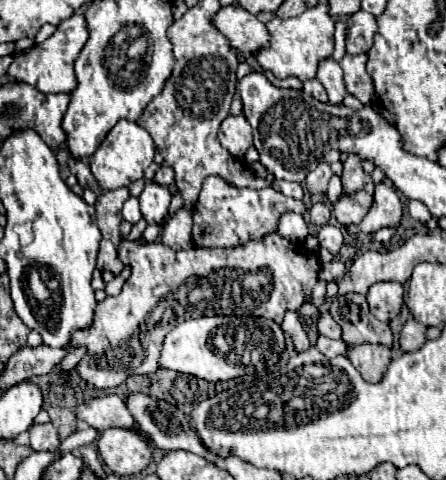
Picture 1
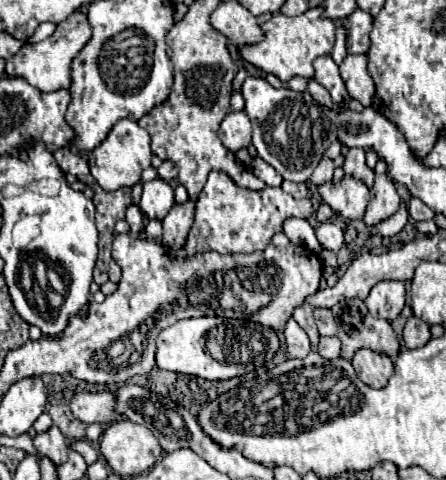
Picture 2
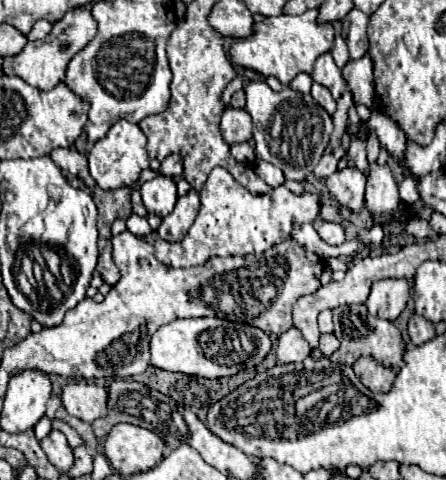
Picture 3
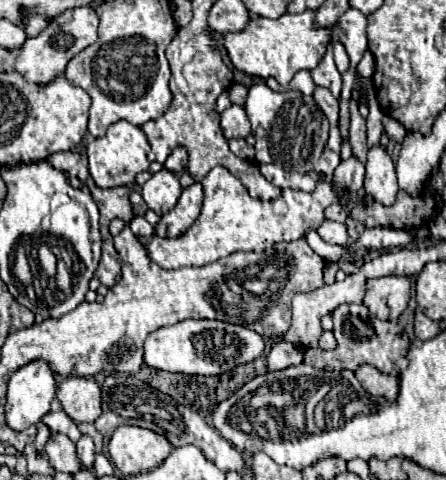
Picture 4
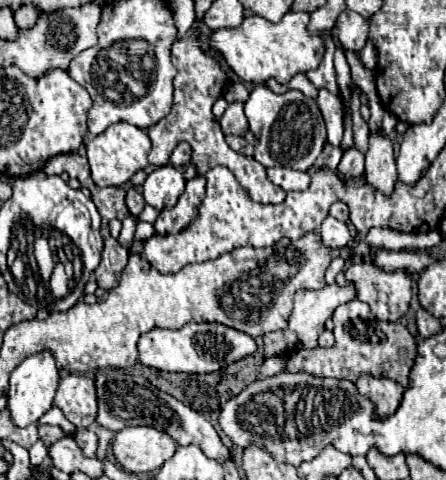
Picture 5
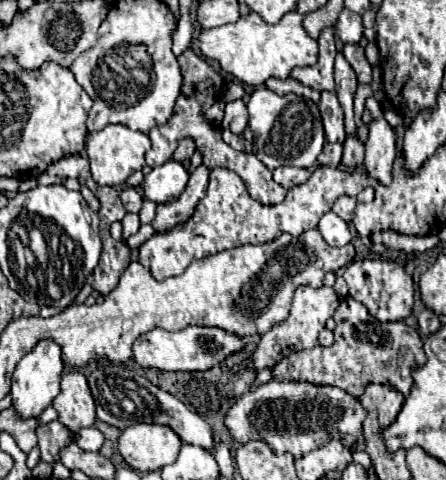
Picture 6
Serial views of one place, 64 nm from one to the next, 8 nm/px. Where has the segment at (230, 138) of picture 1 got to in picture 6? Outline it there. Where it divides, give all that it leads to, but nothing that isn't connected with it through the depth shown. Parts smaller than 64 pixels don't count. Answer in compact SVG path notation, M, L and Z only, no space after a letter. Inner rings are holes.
M234 100L226 104L222 128L228 128L234 134L242 134L246 126L248 126L248 112L246 112L244 100Z

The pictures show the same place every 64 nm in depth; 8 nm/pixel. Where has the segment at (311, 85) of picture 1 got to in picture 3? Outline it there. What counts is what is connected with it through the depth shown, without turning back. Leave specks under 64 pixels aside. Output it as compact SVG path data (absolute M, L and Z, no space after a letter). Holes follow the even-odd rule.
M312 84L312 98L322 106L322 108L326 108L326 112L328 114L334 114L334 110L336 110L336 102L332 100L332 94L328 92L328 88L324 88L322 84Z

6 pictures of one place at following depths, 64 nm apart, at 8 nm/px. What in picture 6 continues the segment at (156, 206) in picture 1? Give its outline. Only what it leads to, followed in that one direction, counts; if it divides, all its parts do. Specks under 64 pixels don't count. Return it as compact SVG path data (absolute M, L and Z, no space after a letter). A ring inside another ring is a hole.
M168 160L166 164L152 168L152 172L144 178L144 196L154 204L168 204L184 192L186 182L188 170L180 162Z

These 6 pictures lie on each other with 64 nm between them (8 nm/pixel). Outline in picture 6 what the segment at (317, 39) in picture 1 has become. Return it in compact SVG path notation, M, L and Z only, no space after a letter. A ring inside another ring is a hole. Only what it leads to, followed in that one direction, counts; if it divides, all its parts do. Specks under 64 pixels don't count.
M256 12L242 16L236 24L202 30L200 50L206 58L220 62L222 70L250 86L262 86L268 78L286 80L296 66L314 66L318 60L318 42L302 26L304 14L288 12L278 24L266 24Z

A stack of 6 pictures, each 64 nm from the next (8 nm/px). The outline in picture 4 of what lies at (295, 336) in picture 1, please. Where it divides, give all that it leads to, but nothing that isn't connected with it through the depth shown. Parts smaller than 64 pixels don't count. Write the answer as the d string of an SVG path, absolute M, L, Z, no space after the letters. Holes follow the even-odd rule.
M280 340L278 344L274 344L272 352L268 354L268 370L282 370L288 366L296 366L300 364L304 358L304 350L290 342L290 340Z

